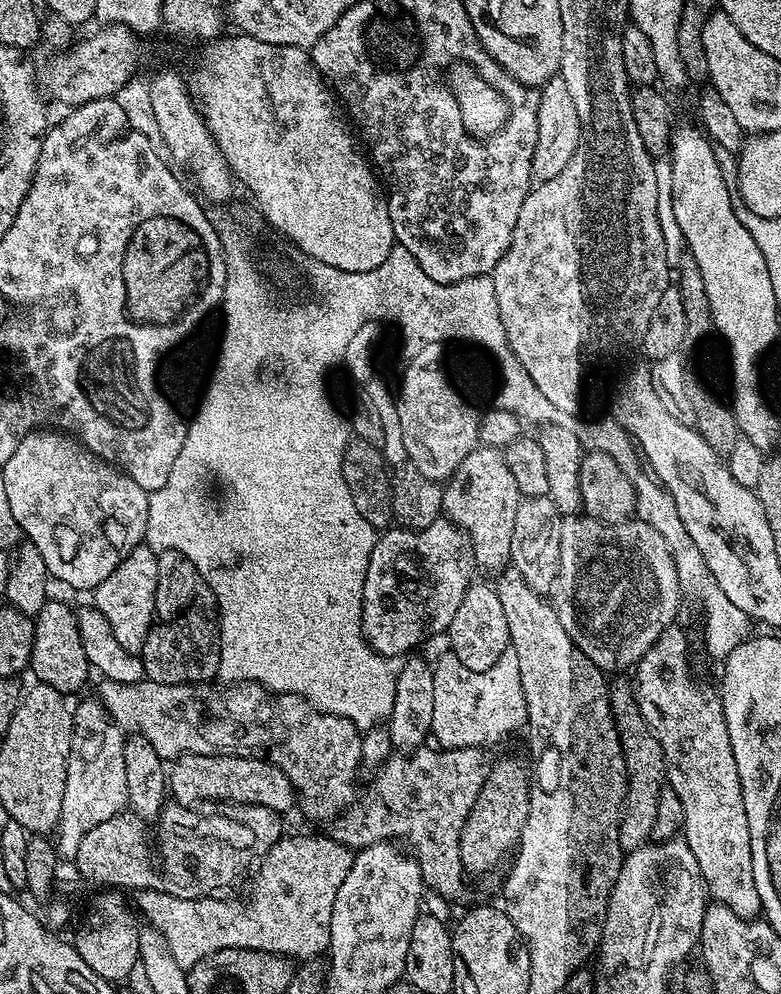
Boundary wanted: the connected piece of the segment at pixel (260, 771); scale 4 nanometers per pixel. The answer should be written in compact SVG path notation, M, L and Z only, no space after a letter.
M185 752L171 761L167 787L175 803L189 806L199 805L199 800L224 800L220 802L269 808L284 814L294 804L294 789L286 774L267 760L255 760L252 756L211 756Z

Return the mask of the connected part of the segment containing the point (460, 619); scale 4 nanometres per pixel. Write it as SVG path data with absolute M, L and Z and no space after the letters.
M469 583L462 598L462 606L454 614L446 633L447 647L458 656L459 661L469 670L490 670L502 652L510 647L510 626L506 626L506 613L502 610L495 587L491 583Z

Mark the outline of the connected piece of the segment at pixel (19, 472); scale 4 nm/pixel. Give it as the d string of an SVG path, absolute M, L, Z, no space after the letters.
M60 430L28 432L26 438L14 450L10 462L2 465L2 478L6 482L6 498L14 518L18 518L21 533L34 545L48 567L53 581L61 580L72 588L94 590L110 574L114 566L141 547L146 530L149 493L134 482L128 474L88 451L71 435Z

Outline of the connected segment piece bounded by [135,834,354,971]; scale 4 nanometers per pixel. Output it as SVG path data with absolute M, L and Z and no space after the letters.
M285 835L259 861L258 872L250 886L248 896L242 903L228 900L218 902L217 897L198 899L176 898L164 889L139 889L136 902L151 927L156 928L170 948L174 960L185 971L193 968L202 958L222 949L250 949L277 952L293 961L319 957L330 942L330 918L334 914L334 898L346 874L350 874L353 849L347 848L331 835L291 836Z

